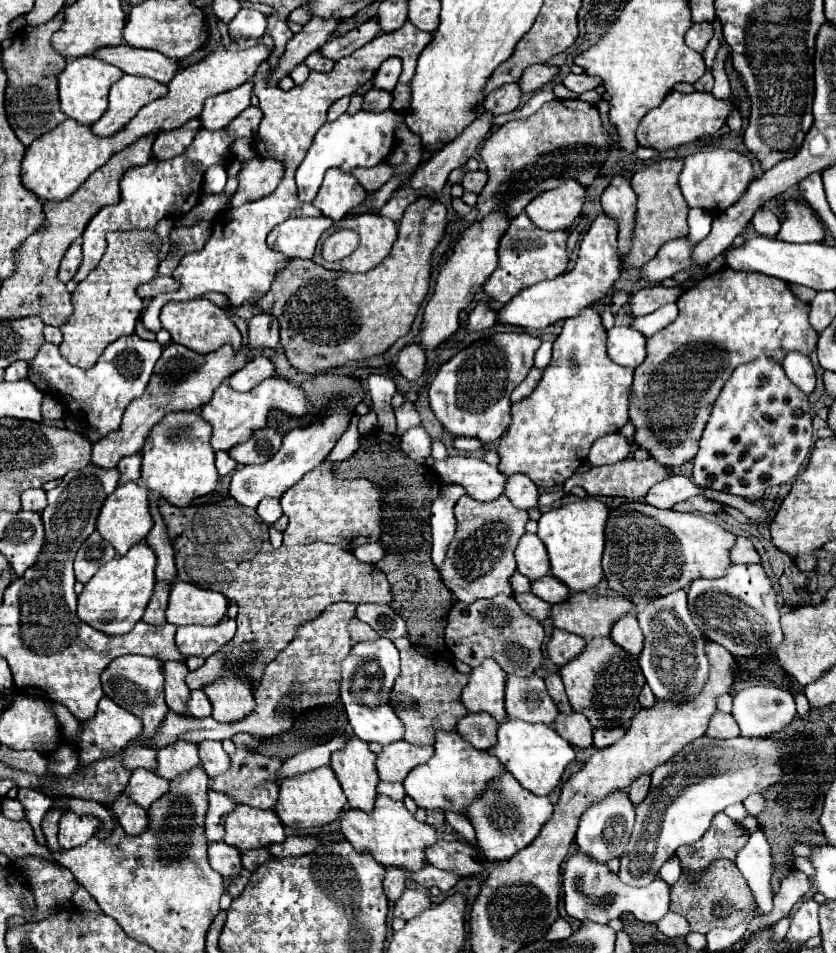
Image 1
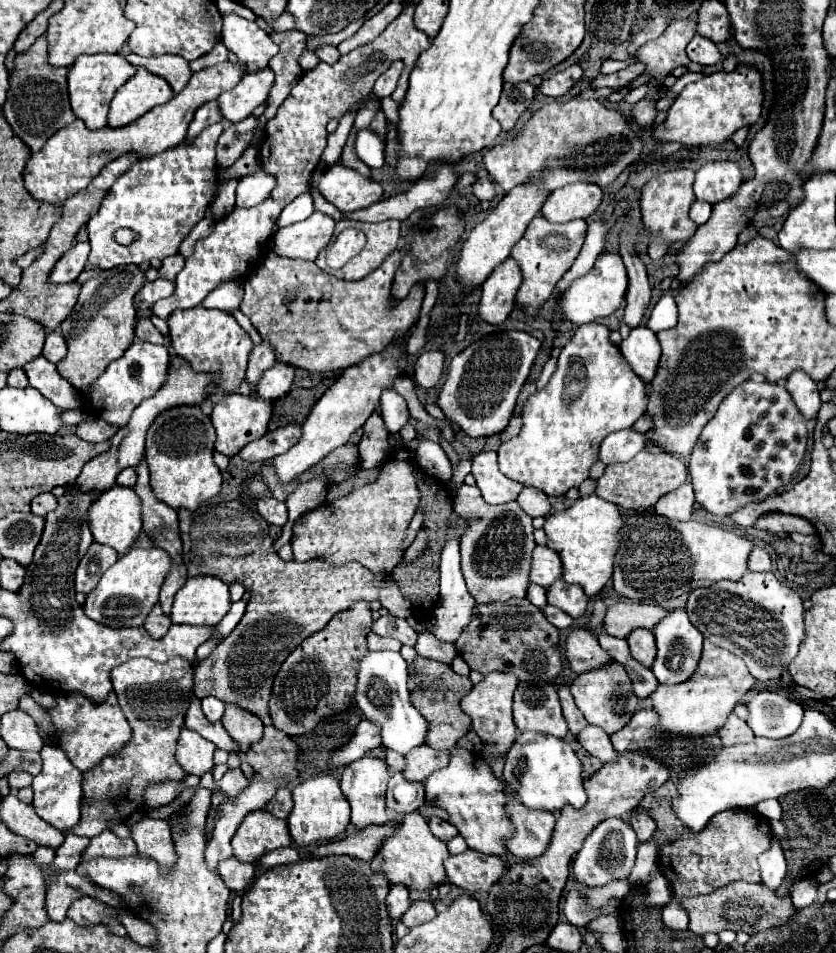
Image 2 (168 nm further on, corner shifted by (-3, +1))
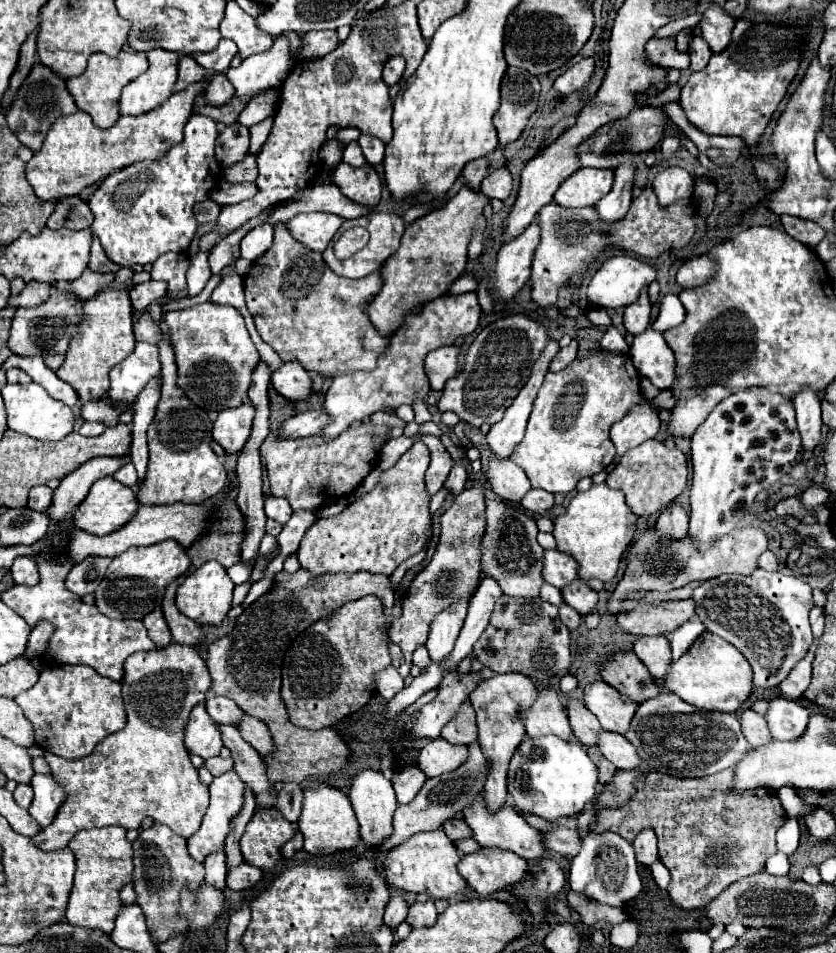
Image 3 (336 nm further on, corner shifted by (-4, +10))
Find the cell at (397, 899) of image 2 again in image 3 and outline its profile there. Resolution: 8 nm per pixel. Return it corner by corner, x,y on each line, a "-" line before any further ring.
396,893
390,901
388,901
388,907
386,907
386,913
384,913
384,923
388,925
388,929
396,929
408,915
408,905
406,901

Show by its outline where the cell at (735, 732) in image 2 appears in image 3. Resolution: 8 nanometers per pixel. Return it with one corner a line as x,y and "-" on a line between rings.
742,711
740,713
740,725
742,725
742,733
748,739
748,743
752,747
760,747
772,741
768,725
766,725
766,717
750,711

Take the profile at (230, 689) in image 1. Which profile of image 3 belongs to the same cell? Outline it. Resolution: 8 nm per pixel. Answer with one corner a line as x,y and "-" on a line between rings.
244,715
244,719
240,721
240,729
238,731
260,755
274,753
274,741
272,741
270,729
260,719

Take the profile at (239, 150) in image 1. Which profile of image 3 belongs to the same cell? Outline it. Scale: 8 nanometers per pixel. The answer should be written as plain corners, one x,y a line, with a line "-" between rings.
248,155
244,161
240,161
232,167
224,167
224,179
230,183
240,183
240,181
254,183
256,175
258,175
258,169
256,169
254,155

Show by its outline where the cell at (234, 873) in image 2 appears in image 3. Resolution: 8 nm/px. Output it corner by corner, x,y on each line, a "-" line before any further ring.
242,863
242,865
228,871
226,883
232,891
246,891
246,889
254,887
260,879
262,879
262,869
252,867
248,863

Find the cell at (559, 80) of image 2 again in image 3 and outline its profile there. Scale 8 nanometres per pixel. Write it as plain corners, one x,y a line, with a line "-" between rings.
582,59
580,63
576,63
574,67
570,67
564,75
560,75
556,81
554,81
554,89
560,91
562,95
570,95
574,91
580,91
586,81
592,77
594,73
594,59

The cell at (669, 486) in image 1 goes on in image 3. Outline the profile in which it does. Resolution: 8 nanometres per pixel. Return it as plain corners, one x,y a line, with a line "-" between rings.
672,505
670,509
660,513
656,523
656,533
660,535
660,539
678,541
686,537
686,531
688,531
688,513
682,507

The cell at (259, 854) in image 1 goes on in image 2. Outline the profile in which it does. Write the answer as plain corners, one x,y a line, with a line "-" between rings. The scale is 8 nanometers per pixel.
277,848
273,852
267,852
265,856
259,858
259,866
261,868
273,868
273,866
279,866
279,864
291,864
291,862
297,862
299,860
299,854
295,848

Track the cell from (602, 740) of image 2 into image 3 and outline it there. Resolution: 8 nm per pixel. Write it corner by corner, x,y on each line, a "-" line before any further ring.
602,731
600,733
600,753
612,761
618,769
622,771
634,771
638,767
642,767
642,759
638,757
634,745
624,737
624,735
618,735
618,733
610,733
610,731

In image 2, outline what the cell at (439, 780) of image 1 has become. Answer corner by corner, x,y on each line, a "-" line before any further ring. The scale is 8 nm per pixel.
455,746
451,750
449,764
433,772
423,782
425,800
443,808
449,814
449,822
457,826
459,834
465,838
467,846
483,854
505,854
503,840
513,832
511,822
505,814
505,780
499,780
481,754
469,752

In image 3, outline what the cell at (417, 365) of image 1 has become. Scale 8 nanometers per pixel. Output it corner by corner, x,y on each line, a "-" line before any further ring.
440,347
428,353
426,357
426,373
432,385
432,391
442,391
444,383
458,375
458,355
460,347

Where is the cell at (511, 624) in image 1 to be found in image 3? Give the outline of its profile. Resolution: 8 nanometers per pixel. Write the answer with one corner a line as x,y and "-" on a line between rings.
502,595
496,601
496,607
490,617
490,625
482,633
482,637
474,645
474,653
478,661
490,667
496,673
522,673
536,683
548,681
556,673
562,673
570,667
570,631
558,617
558,607
544,603
542,599
524,599
524,597
508,597

